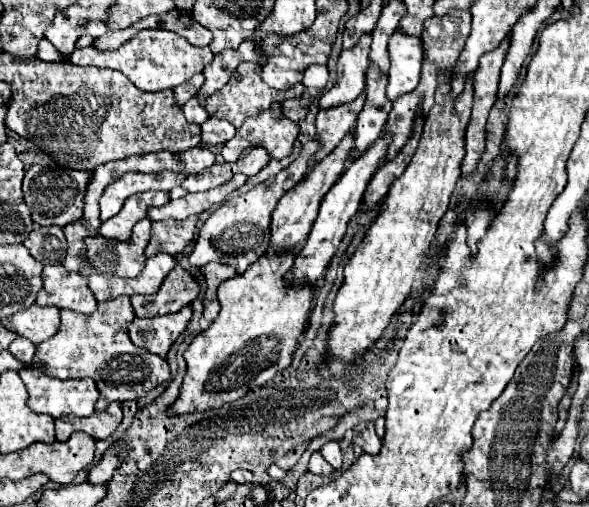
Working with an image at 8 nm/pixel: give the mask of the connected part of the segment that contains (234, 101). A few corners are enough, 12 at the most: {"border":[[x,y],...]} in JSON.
{"border":[[242,63],[204,109],[238,129],[270,103],[298,97],[302,83],[276,91],[258,63]]}

